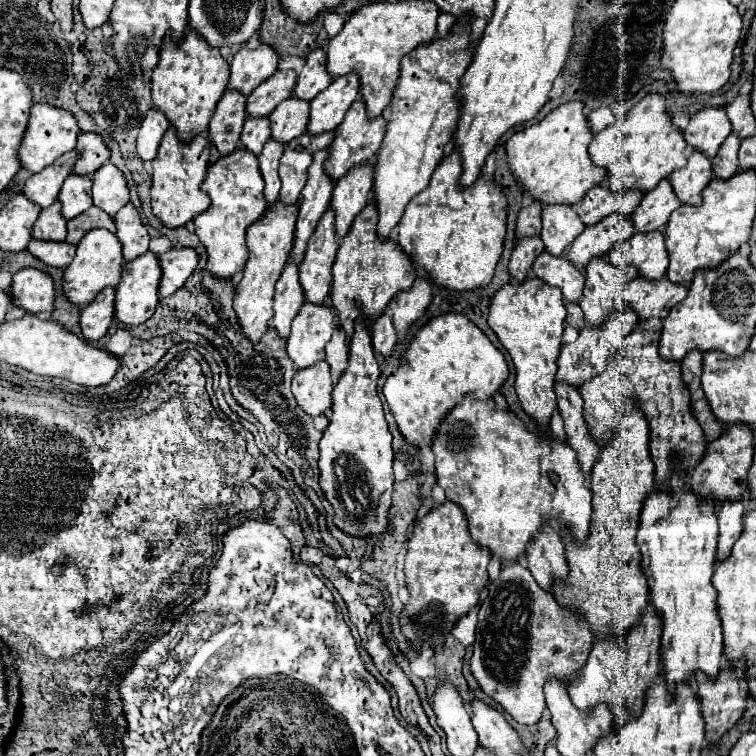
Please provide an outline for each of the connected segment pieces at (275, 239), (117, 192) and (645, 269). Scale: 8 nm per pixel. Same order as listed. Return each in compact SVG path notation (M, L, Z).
M275 202L265 212L263 220L257 220L247 230L247 250L249 260L243 268L243 278L235 286L235 298L233 298L233 310L237 314L237 320L241 324L241 332L247 340L253 344L261 340L261 336L269 328L269 320L273 316L273 294L275 294L275 282L279 280L287 260L289 252L293 248L293 236L295 236L295 220L297 220L299 208L297 206L285 206L281 202Z
M111 162L103 164L93 174L93 206L101 208L109 216L115 216L129 202L129 188L123 174Z
M659 230L633 234L629 240L617 246L617 256L613 258L613 264L619 268L635 266L641 278L647 278L651 282L659 280L661 276L665 276L669 264L663 234Z

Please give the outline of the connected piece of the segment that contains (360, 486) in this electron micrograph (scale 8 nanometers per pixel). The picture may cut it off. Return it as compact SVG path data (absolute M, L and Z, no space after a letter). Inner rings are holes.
M357 320L355 334L349 344L349 368L339 378L333 388L333 418L323 432L319 442L319 486L333 506L333 524L349 536L355 538L371 538L387 534L391 528L389 508L393 498L393 448L391 448L391 434L387 432L387 422L383 414L383 404L377 396L377 380L379 380L379 364L373 354L371 334L363 326L363 320Z

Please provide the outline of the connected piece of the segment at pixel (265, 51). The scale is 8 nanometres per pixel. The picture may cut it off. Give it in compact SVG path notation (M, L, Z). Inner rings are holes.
M259 46L257 50L241 48L231 60L231 76L227 90L235 90L249 96L261 82L265 82L277 70L279 56L271 46Z

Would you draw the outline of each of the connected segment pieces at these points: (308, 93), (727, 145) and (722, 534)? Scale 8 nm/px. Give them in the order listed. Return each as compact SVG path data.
M319 48L319 50L313 50L309 56L307 56L307 62L303 66L303 70L299 72L299 80L295 84L295 96L299 100L307 100L311 102L319 92L323 92L329 84L331 84L331 76L325 68L325 52Z
M731 134L719 148L717 156L711 160L711 166L713 166L713 178L721 178L721 180L727 180L731 176L737 174L737 152L739 152L739 146L741 146L741 140L739 136Z
M747 498L737 502L719 502L717 518L719 518L719 544L717 544L717 560L725 560L731 554L731 544L739 540L743 532L743 514L747 508Z

